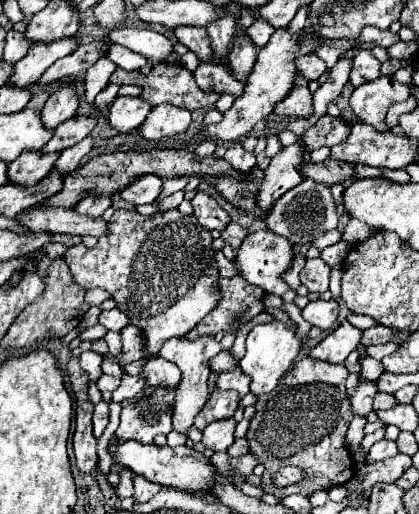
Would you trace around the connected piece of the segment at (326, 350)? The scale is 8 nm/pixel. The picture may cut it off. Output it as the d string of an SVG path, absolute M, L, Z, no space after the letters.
M343 321L333 333L329 333L319 345L311 349L311 357L327 363L343 363L351 351L361 345L363 331L353 327L349 321Z

